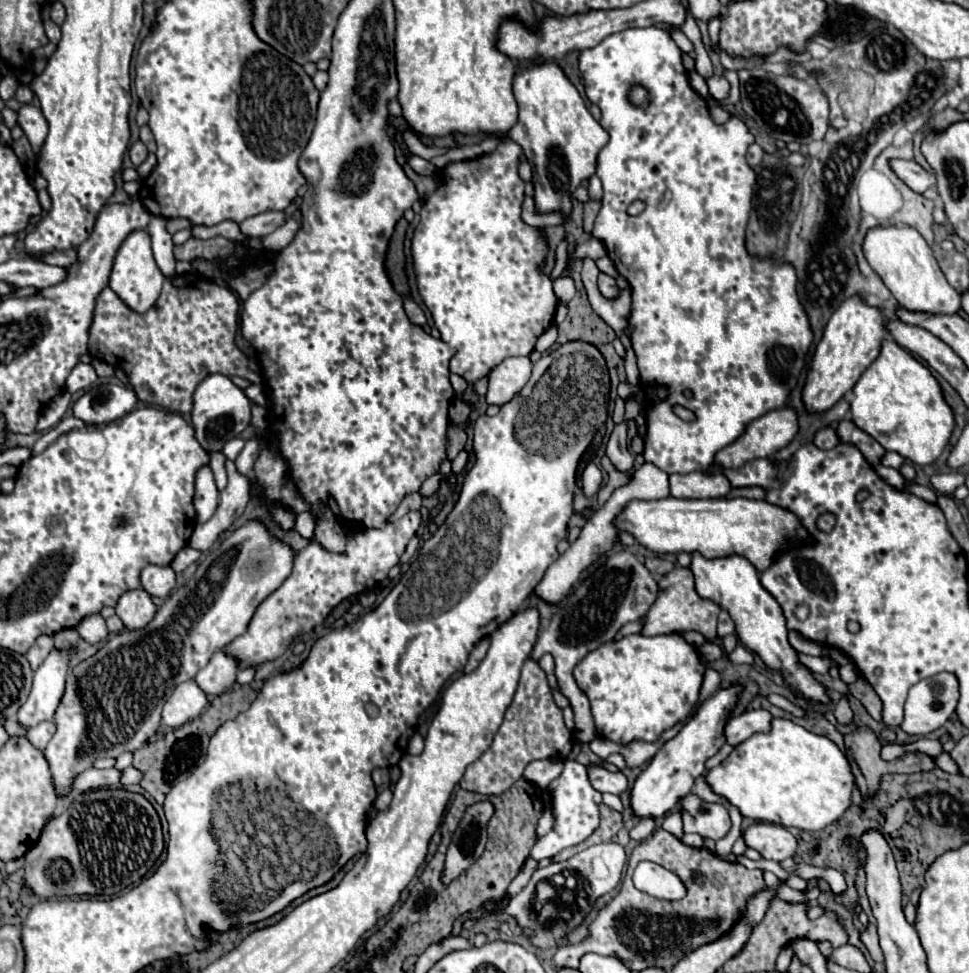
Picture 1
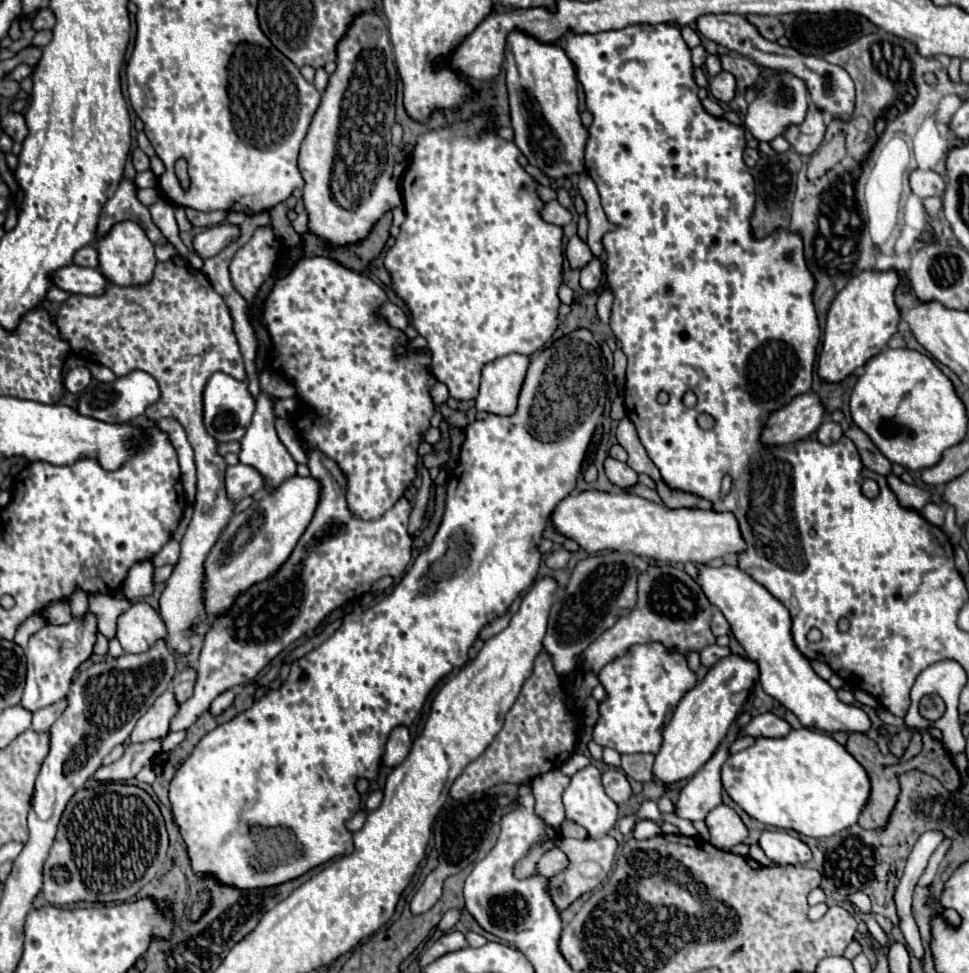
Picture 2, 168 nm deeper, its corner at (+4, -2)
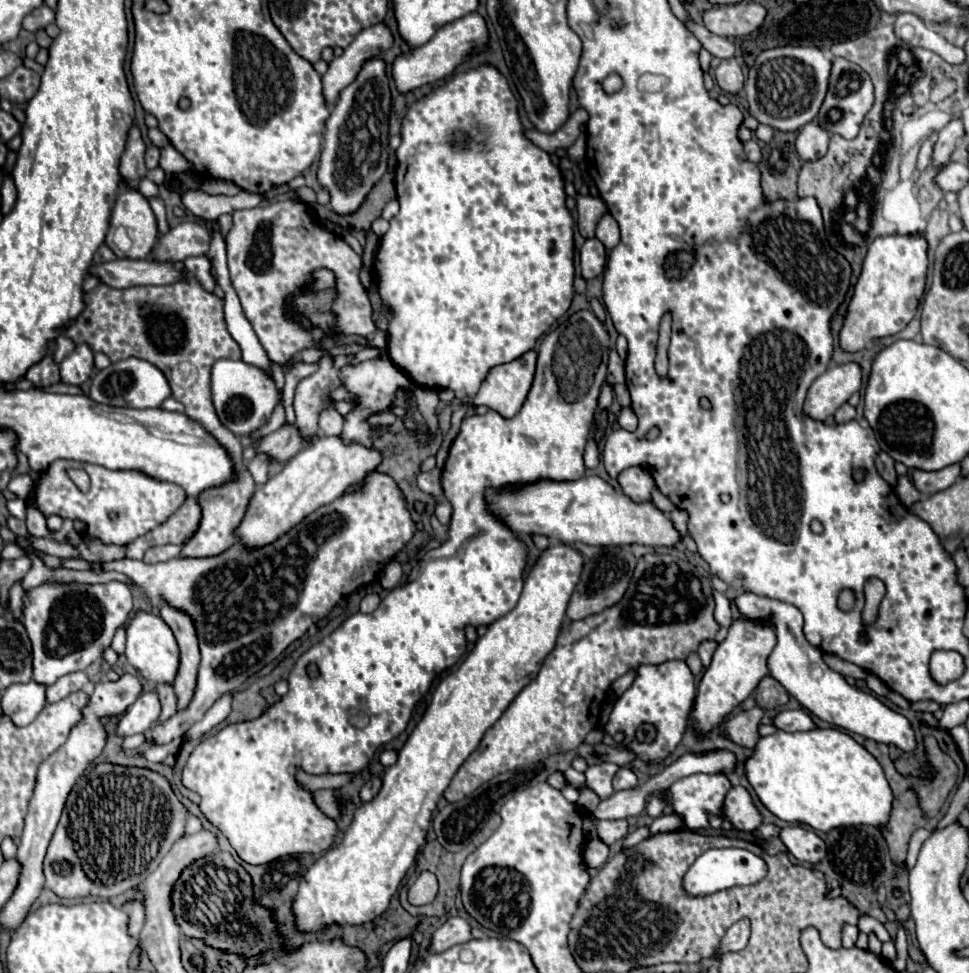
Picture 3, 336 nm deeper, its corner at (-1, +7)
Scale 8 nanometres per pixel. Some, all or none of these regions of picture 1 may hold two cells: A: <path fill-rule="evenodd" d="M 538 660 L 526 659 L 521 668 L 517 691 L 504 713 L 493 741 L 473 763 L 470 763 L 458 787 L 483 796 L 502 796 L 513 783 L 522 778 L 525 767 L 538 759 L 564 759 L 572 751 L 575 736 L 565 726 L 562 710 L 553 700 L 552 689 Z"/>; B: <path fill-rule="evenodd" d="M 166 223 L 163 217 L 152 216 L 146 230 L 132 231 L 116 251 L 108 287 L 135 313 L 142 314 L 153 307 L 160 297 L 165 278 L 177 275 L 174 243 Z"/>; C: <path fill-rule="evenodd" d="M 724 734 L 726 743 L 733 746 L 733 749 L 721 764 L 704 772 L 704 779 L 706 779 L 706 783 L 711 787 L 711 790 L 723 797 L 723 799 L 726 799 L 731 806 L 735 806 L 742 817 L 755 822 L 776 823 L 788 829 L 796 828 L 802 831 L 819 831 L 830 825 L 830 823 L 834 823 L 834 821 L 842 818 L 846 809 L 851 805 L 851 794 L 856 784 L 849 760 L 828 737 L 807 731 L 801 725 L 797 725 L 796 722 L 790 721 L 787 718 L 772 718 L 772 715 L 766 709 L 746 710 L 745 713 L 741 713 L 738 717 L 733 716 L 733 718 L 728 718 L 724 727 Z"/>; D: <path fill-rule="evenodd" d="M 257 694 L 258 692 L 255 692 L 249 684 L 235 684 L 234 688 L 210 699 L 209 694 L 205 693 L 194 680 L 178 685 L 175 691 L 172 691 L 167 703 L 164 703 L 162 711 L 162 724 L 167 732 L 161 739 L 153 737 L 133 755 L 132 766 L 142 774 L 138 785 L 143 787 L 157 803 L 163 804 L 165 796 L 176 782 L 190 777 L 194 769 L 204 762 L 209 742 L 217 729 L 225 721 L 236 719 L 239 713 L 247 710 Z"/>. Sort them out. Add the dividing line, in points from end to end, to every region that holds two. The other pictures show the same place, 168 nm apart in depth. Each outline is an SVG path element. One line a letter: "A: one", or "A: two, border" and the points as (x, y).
A: one
B: two, border (146, 229), (150, 237), (153, 258), (160, 272), (165, 277)
C: two, border (772, 718), (769, 721), (768, 731), (754, 732), (733, 747)
D: two, border (209, 698), (205, 707), (198, 715), (179, 726), (167, 729)

